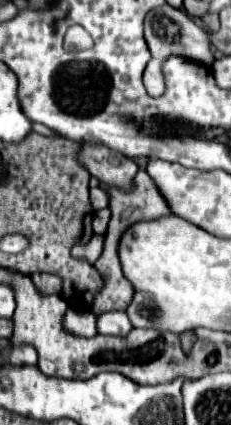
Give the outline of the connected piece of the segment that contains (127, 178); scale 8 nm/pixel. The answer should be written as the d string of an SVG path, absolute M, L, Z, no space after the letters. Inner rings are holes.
M83 145L81 163L85 163L85 169L89 169L101 183L121 191L133 191L133 177L139 171L133 159L105 149L103 145Z

